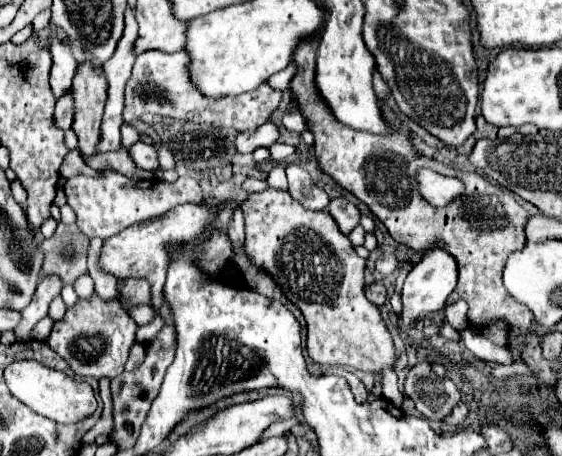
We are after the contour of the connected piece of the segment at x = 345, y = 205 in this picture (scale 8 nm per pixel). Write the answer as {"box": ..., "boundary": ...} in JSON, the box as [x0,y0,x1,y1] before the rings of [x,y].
{"box":[329,198,361,234],"boundary":[[[335,198],[329,204],[329,214],[335,218],[343,234],[349,234],[361,222],[361,212],[347,198]]]}

